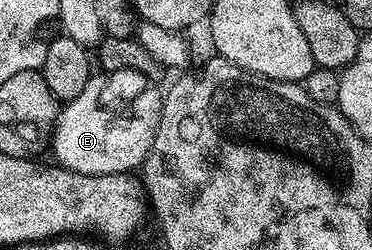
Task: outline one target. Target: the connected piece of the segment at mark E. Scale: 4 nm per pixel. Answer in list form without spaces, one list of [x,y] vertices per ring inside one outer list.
[[[92,76],[89,84],[72,102],[60,109],[55,132],[49,143],[55,149],[54,161],[73,172],[82,174],[131,174],[147,159],[153,136],[157,132],[163,94],[155,84],[147,84],[127,102],[124,110],[119,94],[99,94],[99,78]]]

